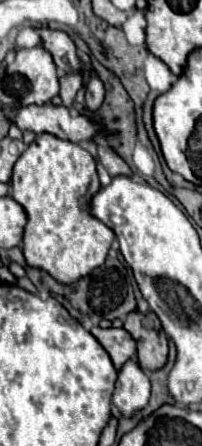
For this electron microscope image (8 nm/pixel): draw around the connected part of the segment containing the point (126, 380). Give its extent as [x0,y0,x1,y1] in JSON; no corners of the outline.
[114,361,150,419]

